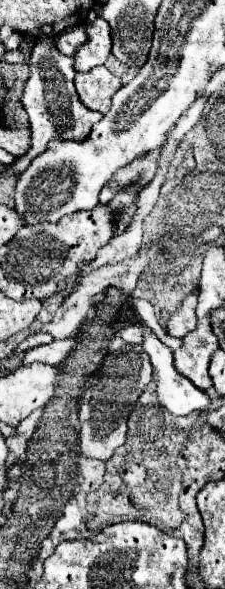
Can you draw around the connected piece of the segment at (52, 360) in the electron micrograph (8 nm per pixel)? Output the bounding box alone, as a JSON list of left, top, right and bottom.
[23,337,77,365]

